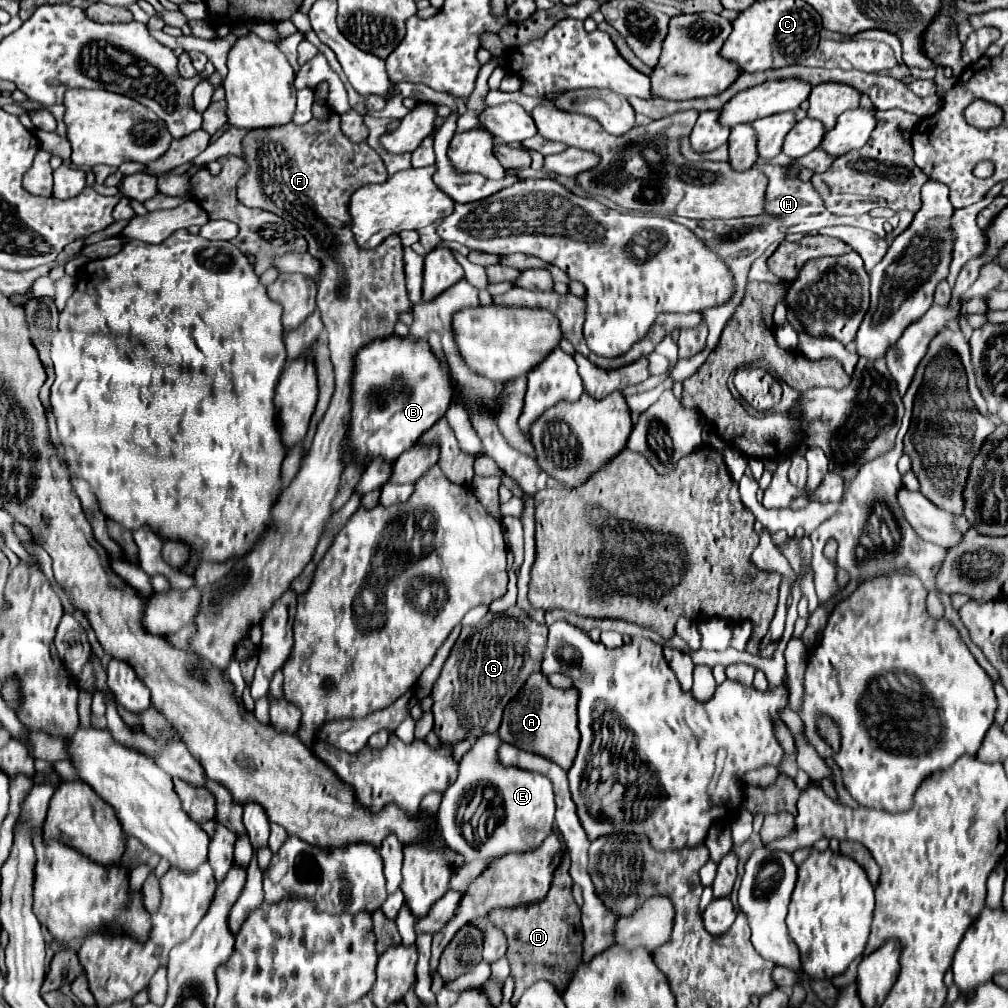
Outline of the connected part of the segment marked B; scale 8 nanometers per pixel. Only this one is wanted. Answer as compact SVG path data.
M388 336L388 338L378 338L370 344L366 344L358 356L356 356L356 366L354 366L354 376L352 376L352 430L350 430L350 442L354 446L350 462L360 460L368 464L374 458L384 458L388 462L394 462L402 452L412 448L416 440L428 432L440 418L446 416L448 406L452 400L460 400L464 408L466 406L466 396L462 386L452 378L446 362L442 362L430 348L426 338L416 338L416 336Z

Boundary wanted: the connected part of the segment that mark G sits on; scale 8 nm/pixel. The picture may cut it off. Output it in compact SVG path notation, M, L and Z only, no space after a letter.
M518 606L498 614L488 614L476 626L466 626L460 632L440 678L434 682L434 732L442 742L446 740L448 744L456 744L464 738L496 734L506 704L520 692L532 672L540 672L542 650L546 648L548 634L546 626L534 622Z

